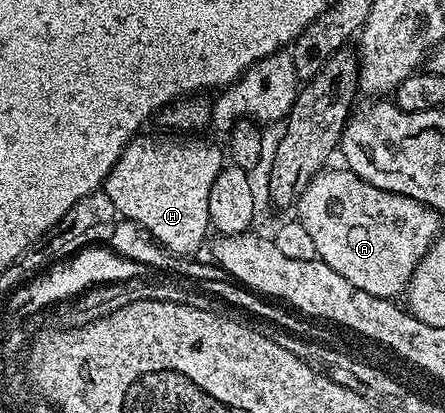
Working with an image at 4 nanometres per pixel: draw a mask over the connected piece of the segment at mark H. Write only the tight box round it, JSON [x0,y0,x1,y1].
[104,133,224,257]

